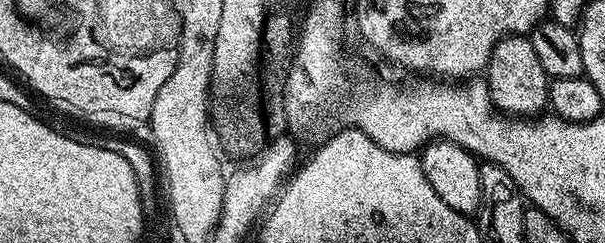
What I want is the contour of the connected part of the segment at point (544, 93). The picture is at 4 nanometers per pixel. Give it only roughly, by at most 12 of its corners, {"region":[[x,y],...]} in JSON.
{"region":[[529,37],[499,40],[484,81],[494,108],[530,118],[551,79]]}

